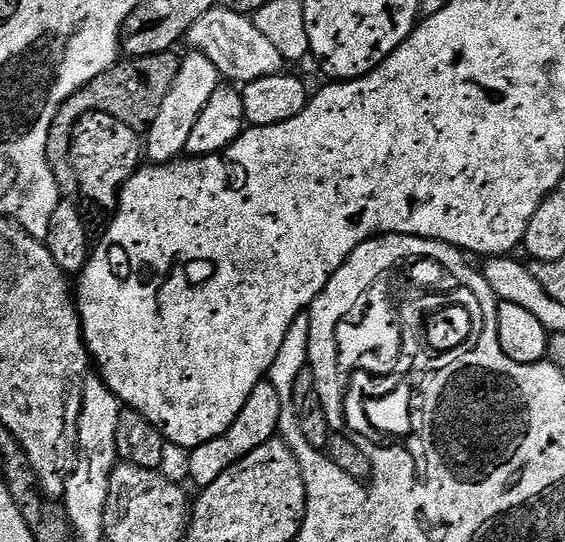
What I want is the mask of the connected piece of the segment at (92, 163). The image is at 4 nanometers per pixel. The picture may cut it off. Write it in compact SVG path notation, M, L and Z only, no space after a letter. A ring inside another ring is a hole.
M88 113L75 123L71 139L71 163L75 167L77 182L81 188L79 197L93 209L116 210L121 189L131 175L143 165L143 137L127 123L119 123L111 115Z

